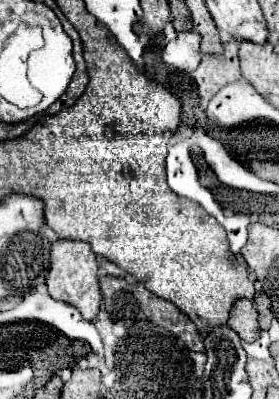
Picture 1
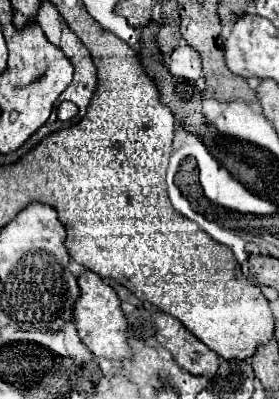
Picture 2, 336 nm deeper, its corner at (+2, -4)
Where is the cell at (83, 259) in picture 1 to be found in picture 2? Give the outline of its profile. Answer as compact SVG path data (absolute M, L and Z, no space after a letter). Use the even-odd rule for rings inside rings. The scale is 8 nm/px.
M86 270L82 276L78 276L78 286L80 286L80 296L74 302L74 316L72 322L76 324L80 340L96 354L102 358L110 360L124 360L130 358L130 346L126 342L126 320L124 312L120 308L120 300L116 292L96 274Z

